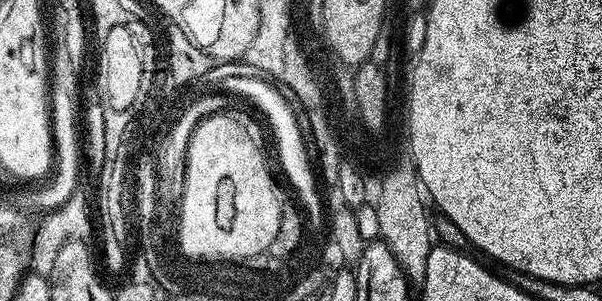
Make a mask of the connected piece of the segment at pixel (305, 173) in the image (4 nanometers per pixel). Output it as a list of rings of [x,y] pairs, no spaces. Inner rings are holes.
[[[229,77],[219,82],[220,90],[229,95],[233,93],[249,99],[263,113],[273,131],[277,143],[277,155],[283,173],[301,199],[302,202],[300,201],[300,204],[302,205],[304,214],[307,217],[308,215],[311,217],[319,216],[321,213],[321,199],[317,191],[319,185],[313,165],[312,171],[309,163],[309,147],[307,143],[305,145],[303,141],[303,129],[298,125],[295,117],[293,117],[293,113],[291,113],[291,109],[287,106],[285,99],[277,93],[277,90],[269,81],[263,81],[253,77]]]

